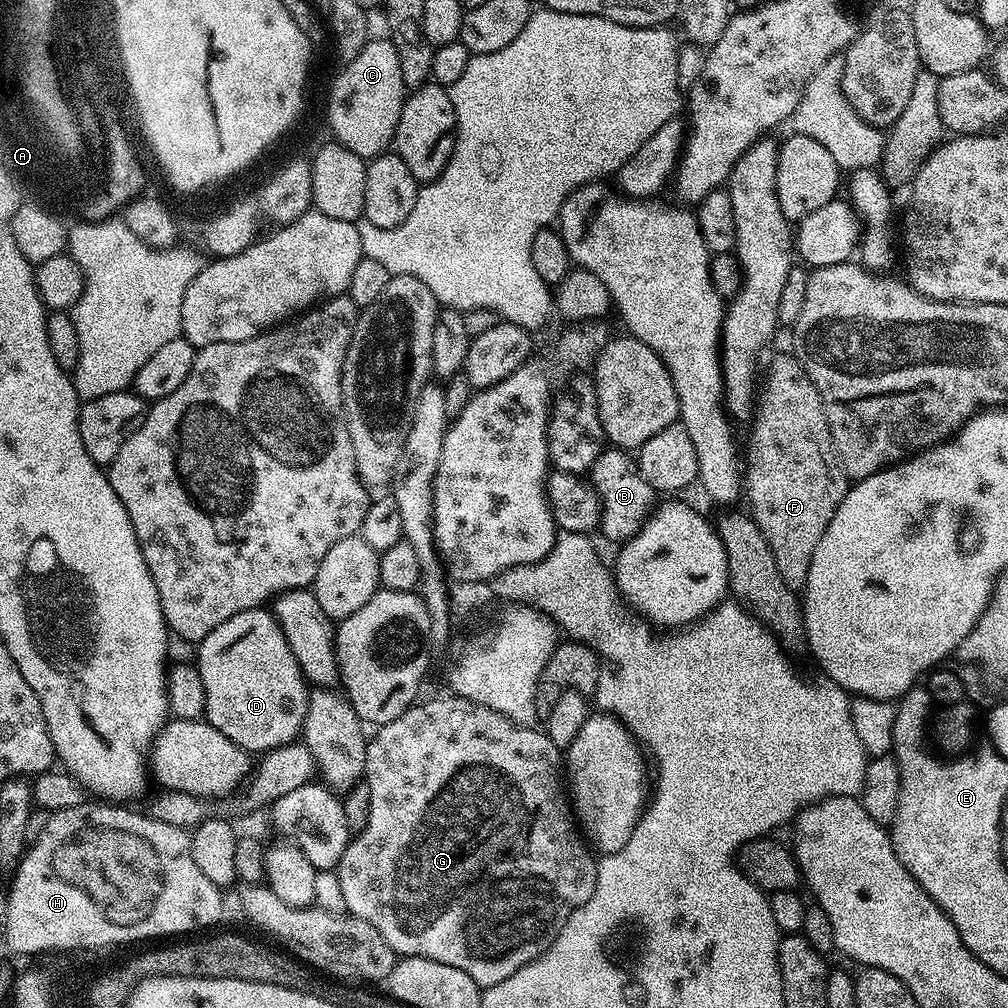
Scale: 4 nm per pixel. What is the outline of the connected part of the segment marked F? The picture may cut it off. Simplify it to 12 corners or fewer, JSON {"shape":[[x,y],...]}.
{"shape":[[773,358],[746,500],[799,593],[850,484],[820,392]]}

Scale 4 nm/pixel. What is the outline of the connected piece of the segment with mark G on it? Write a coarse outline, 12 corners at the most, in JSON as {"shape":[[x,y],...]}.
{"shape":[[455,694],[371,733],[335,871],[483,990],[598,860],[562,749]]}

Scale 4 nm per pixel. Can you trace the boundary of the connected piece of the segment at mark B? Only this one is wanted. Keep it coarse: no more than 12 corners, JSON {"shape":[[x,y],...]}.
{"shape":[[615,446],[594,462],[599,531],[630,539],[658,500],[635,459]]}

